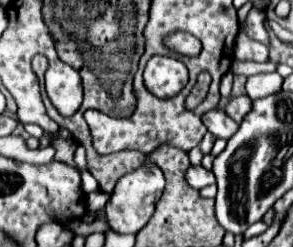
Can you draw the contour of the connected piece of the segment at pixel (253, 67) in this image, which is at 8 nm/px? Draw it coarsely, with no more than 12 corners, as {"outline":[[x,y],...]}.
{"outline":[[234,58],[230,70],[249,77],[275,72],[273,62],[257,63]]}

